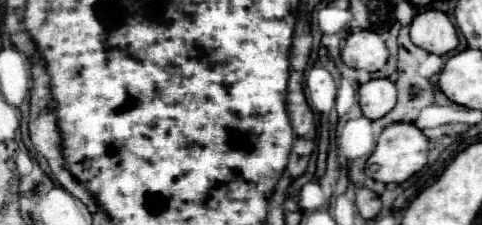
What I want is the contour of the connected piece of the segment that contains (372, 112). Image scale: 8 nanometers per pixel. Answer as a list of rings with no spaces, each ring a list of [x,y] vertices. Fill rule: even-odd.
[[[371,79],[359,87],[359,103],[363,115],[369,119],[381,119],[397,101],[395,83],[389,79]]]

